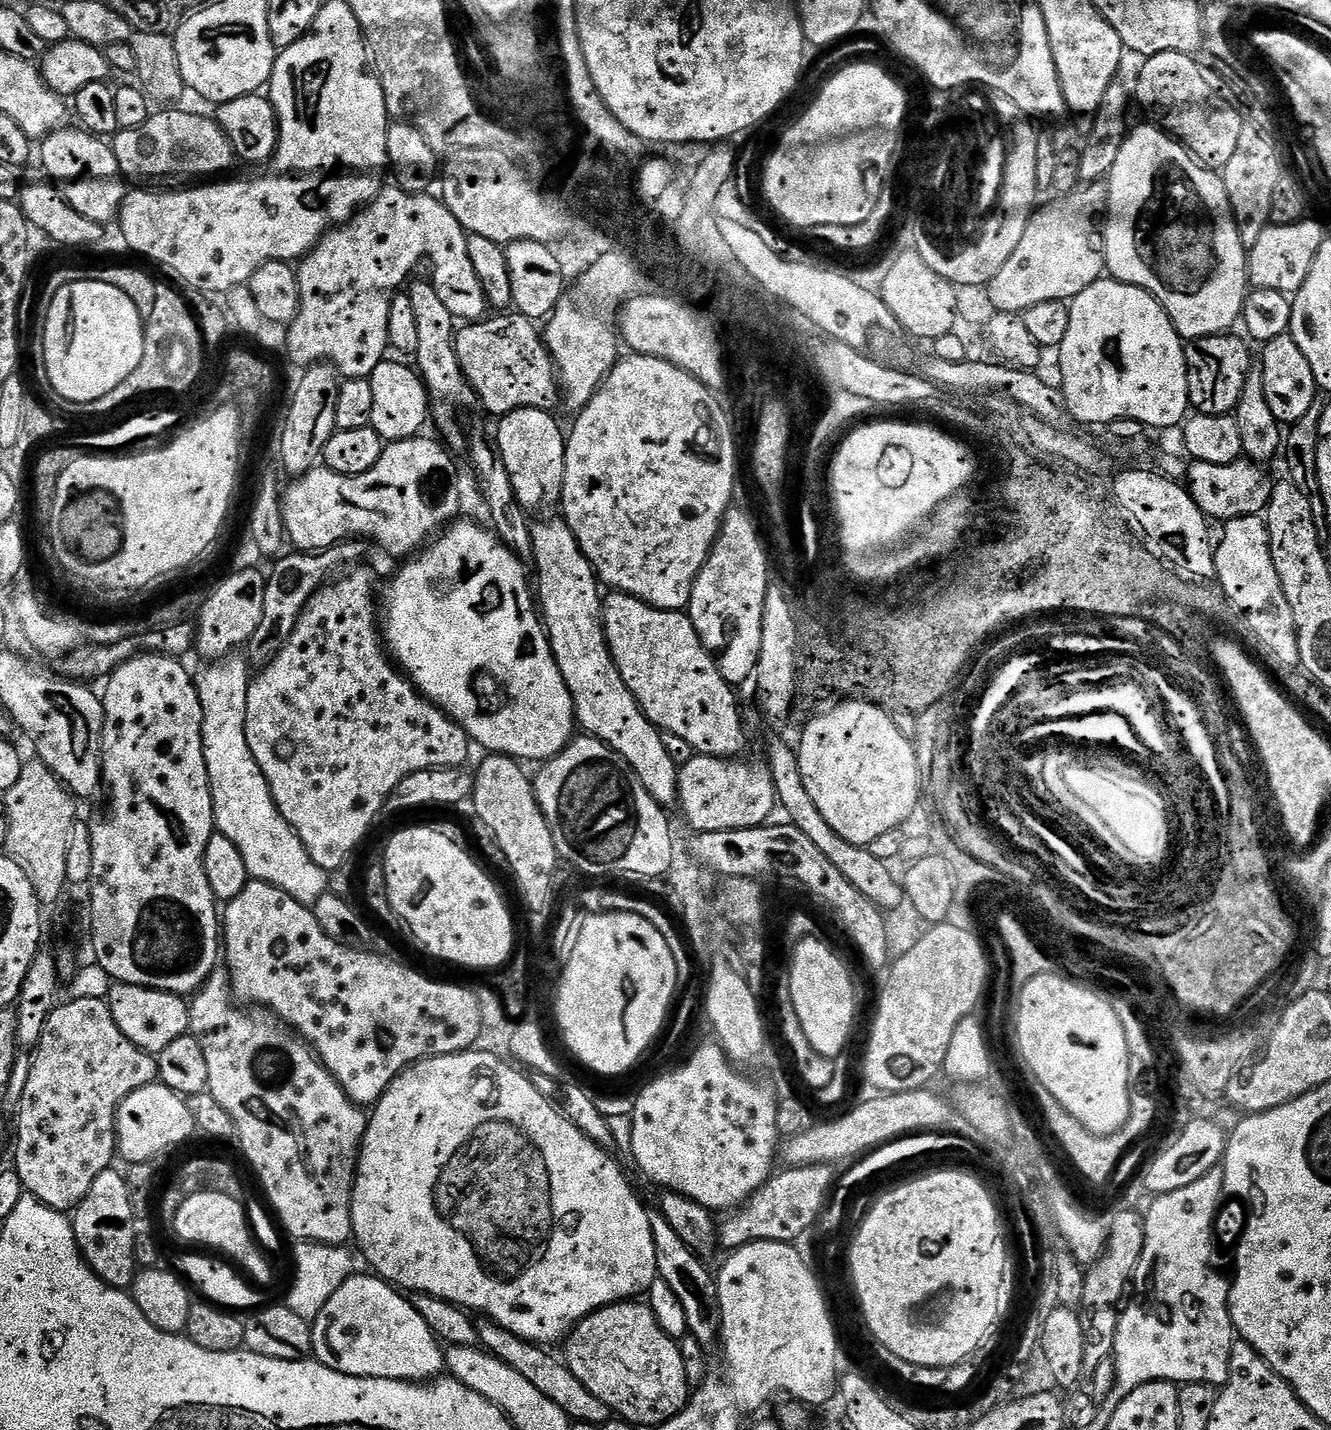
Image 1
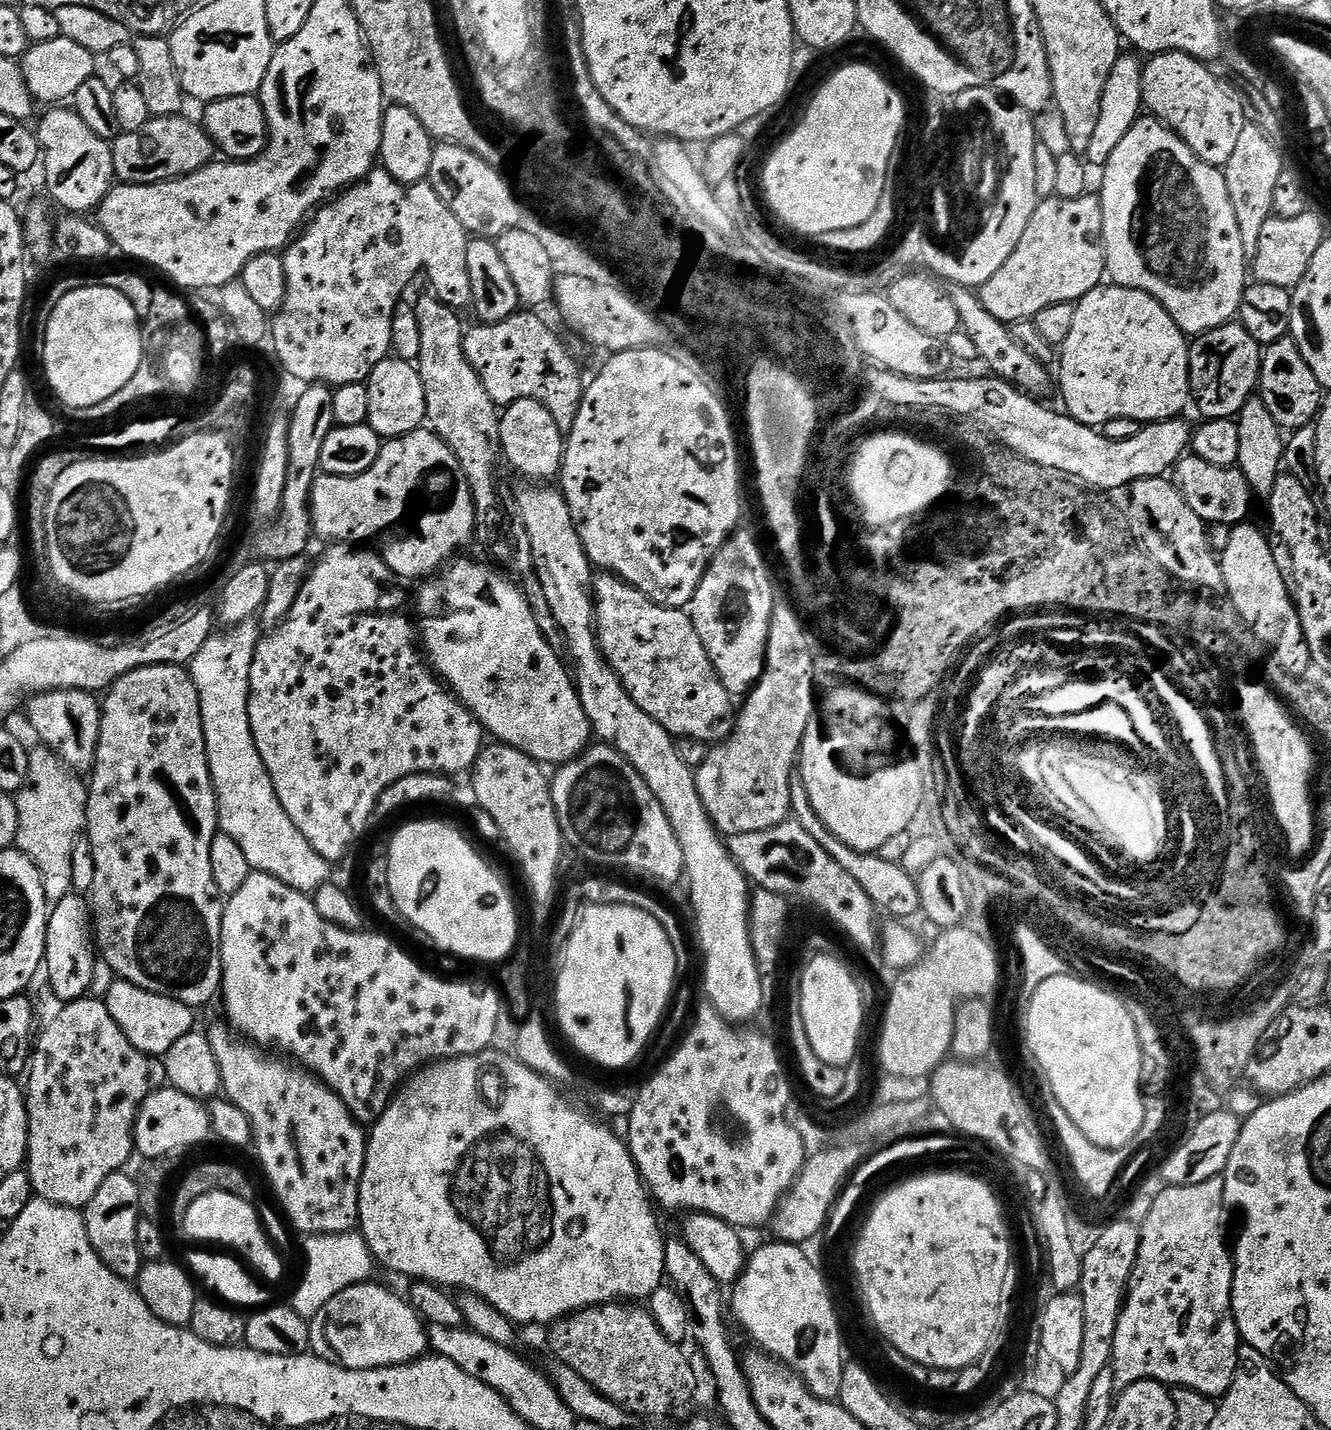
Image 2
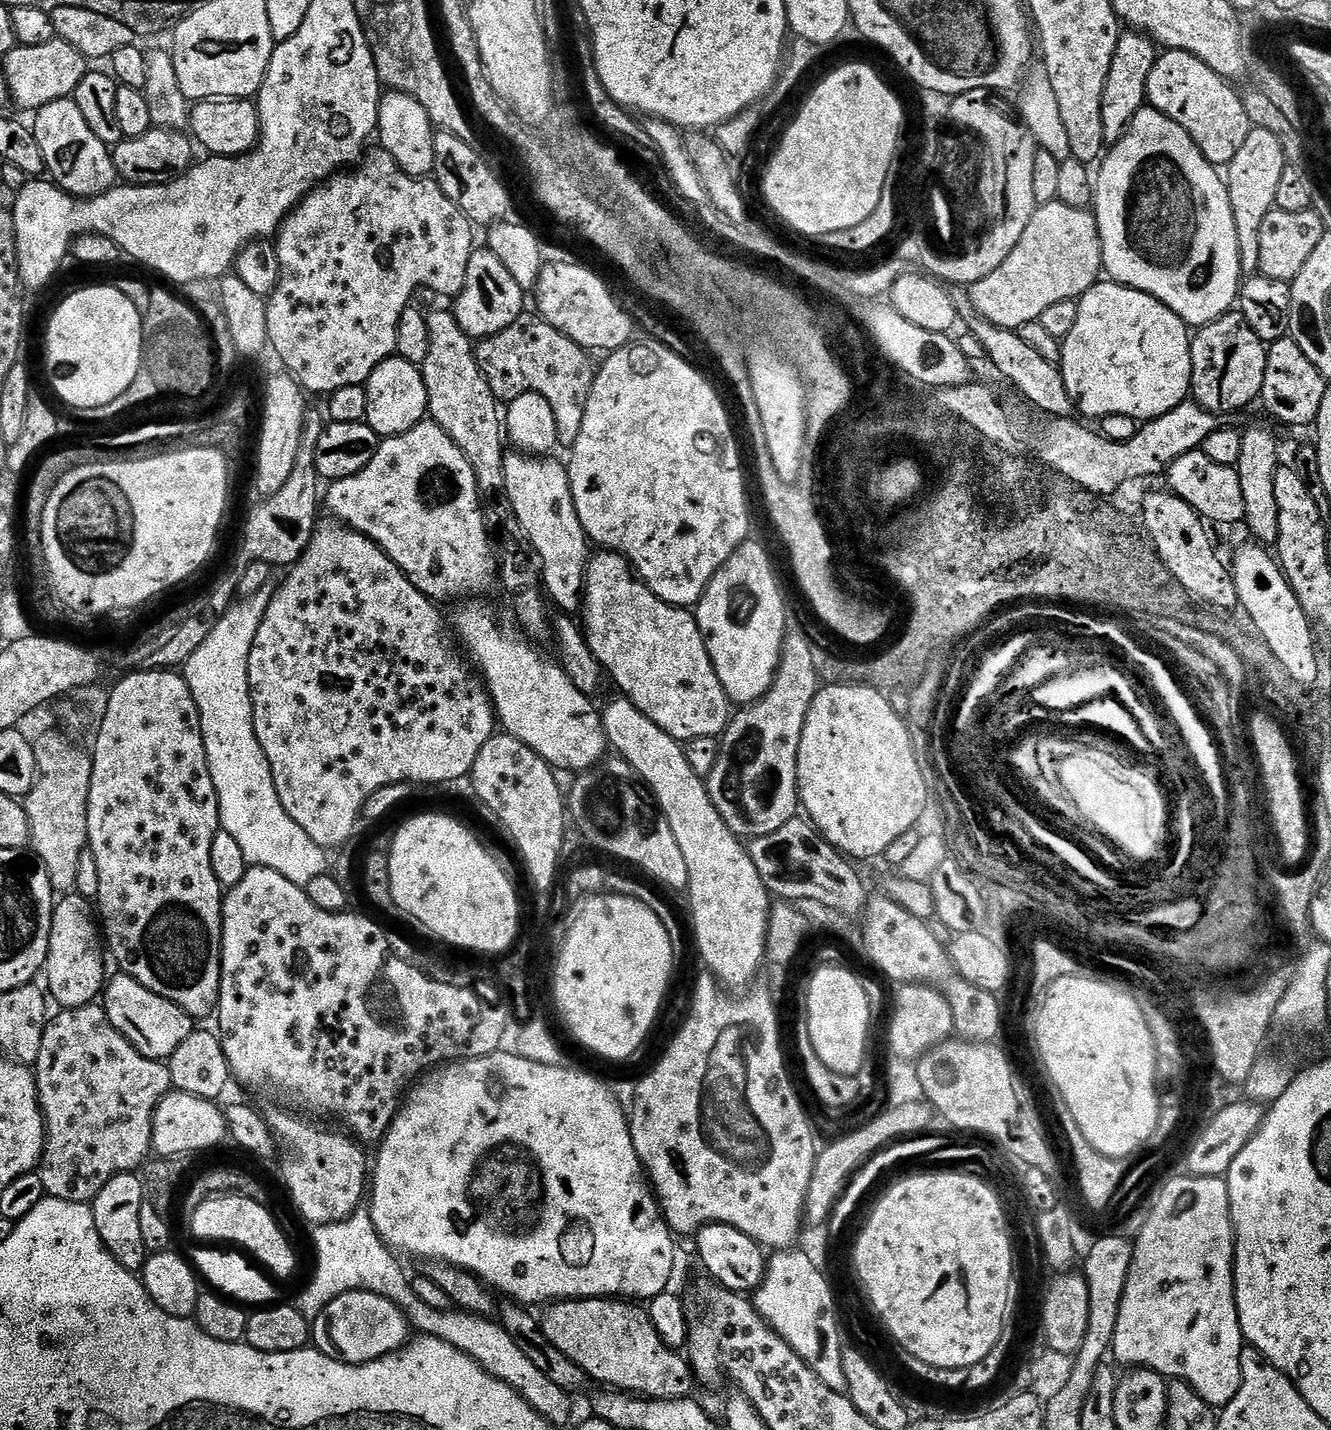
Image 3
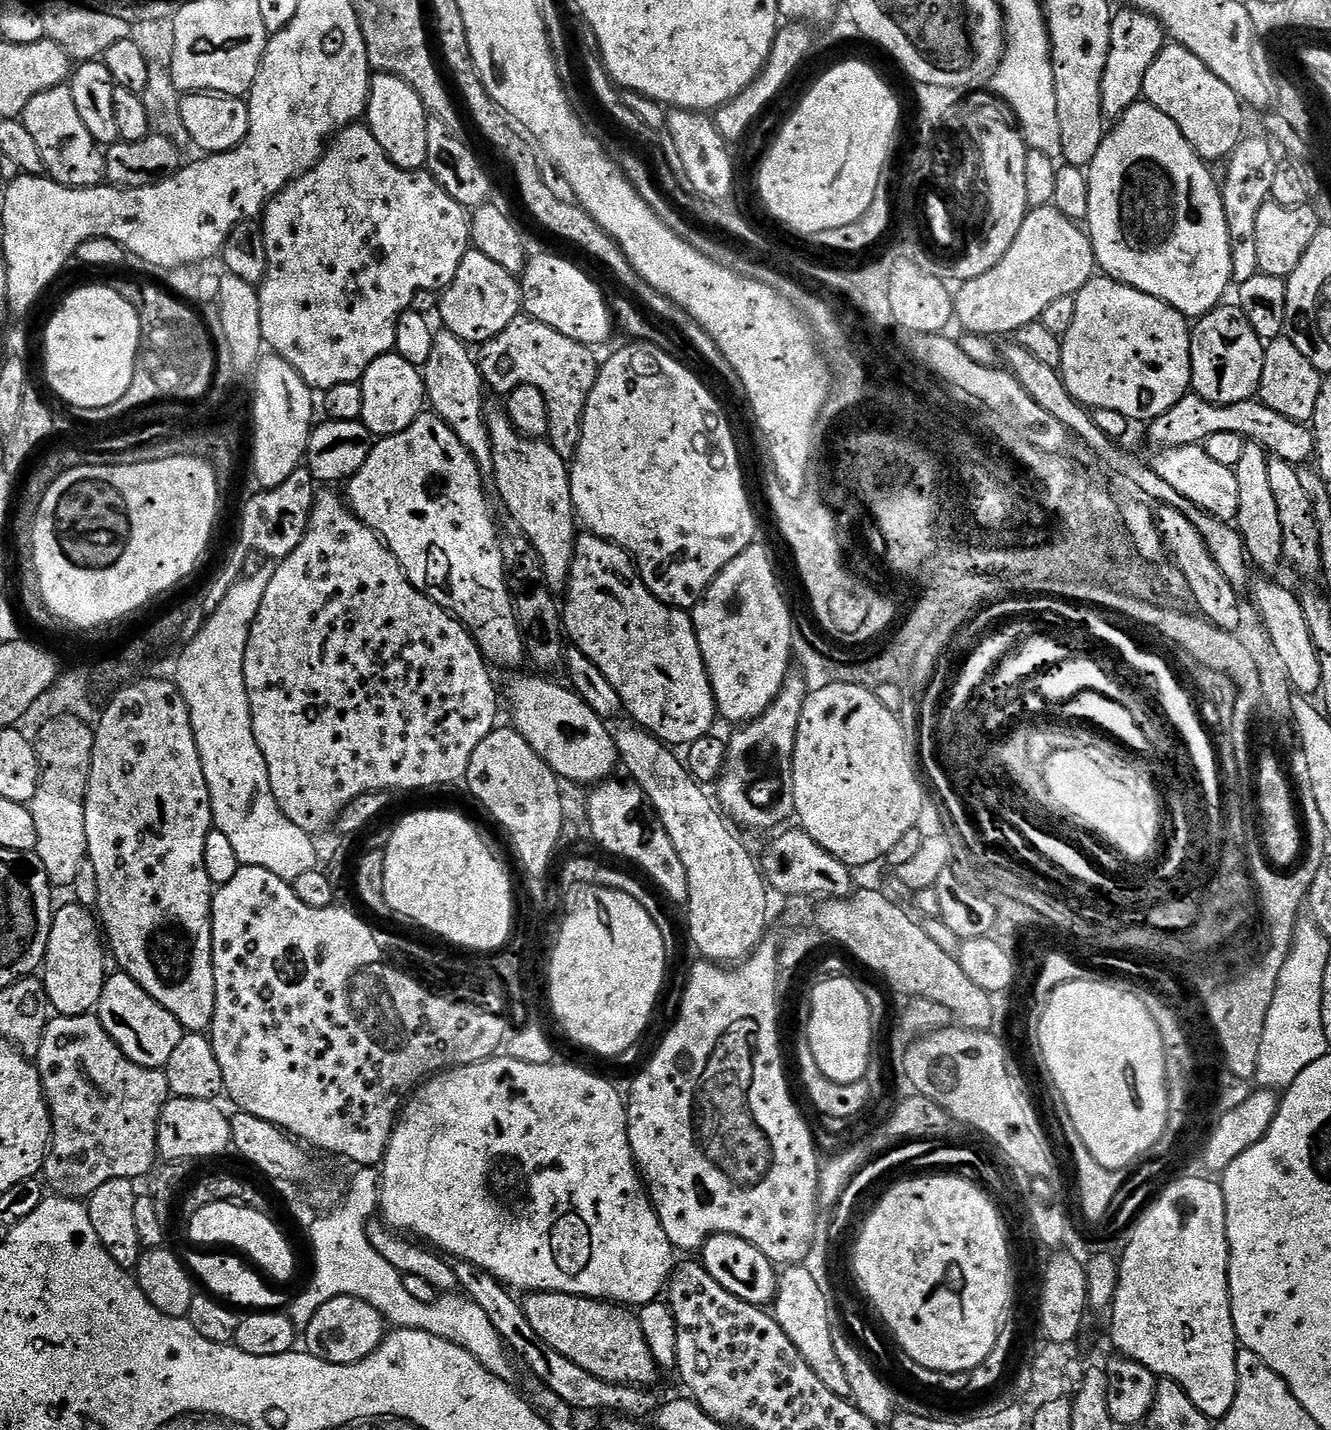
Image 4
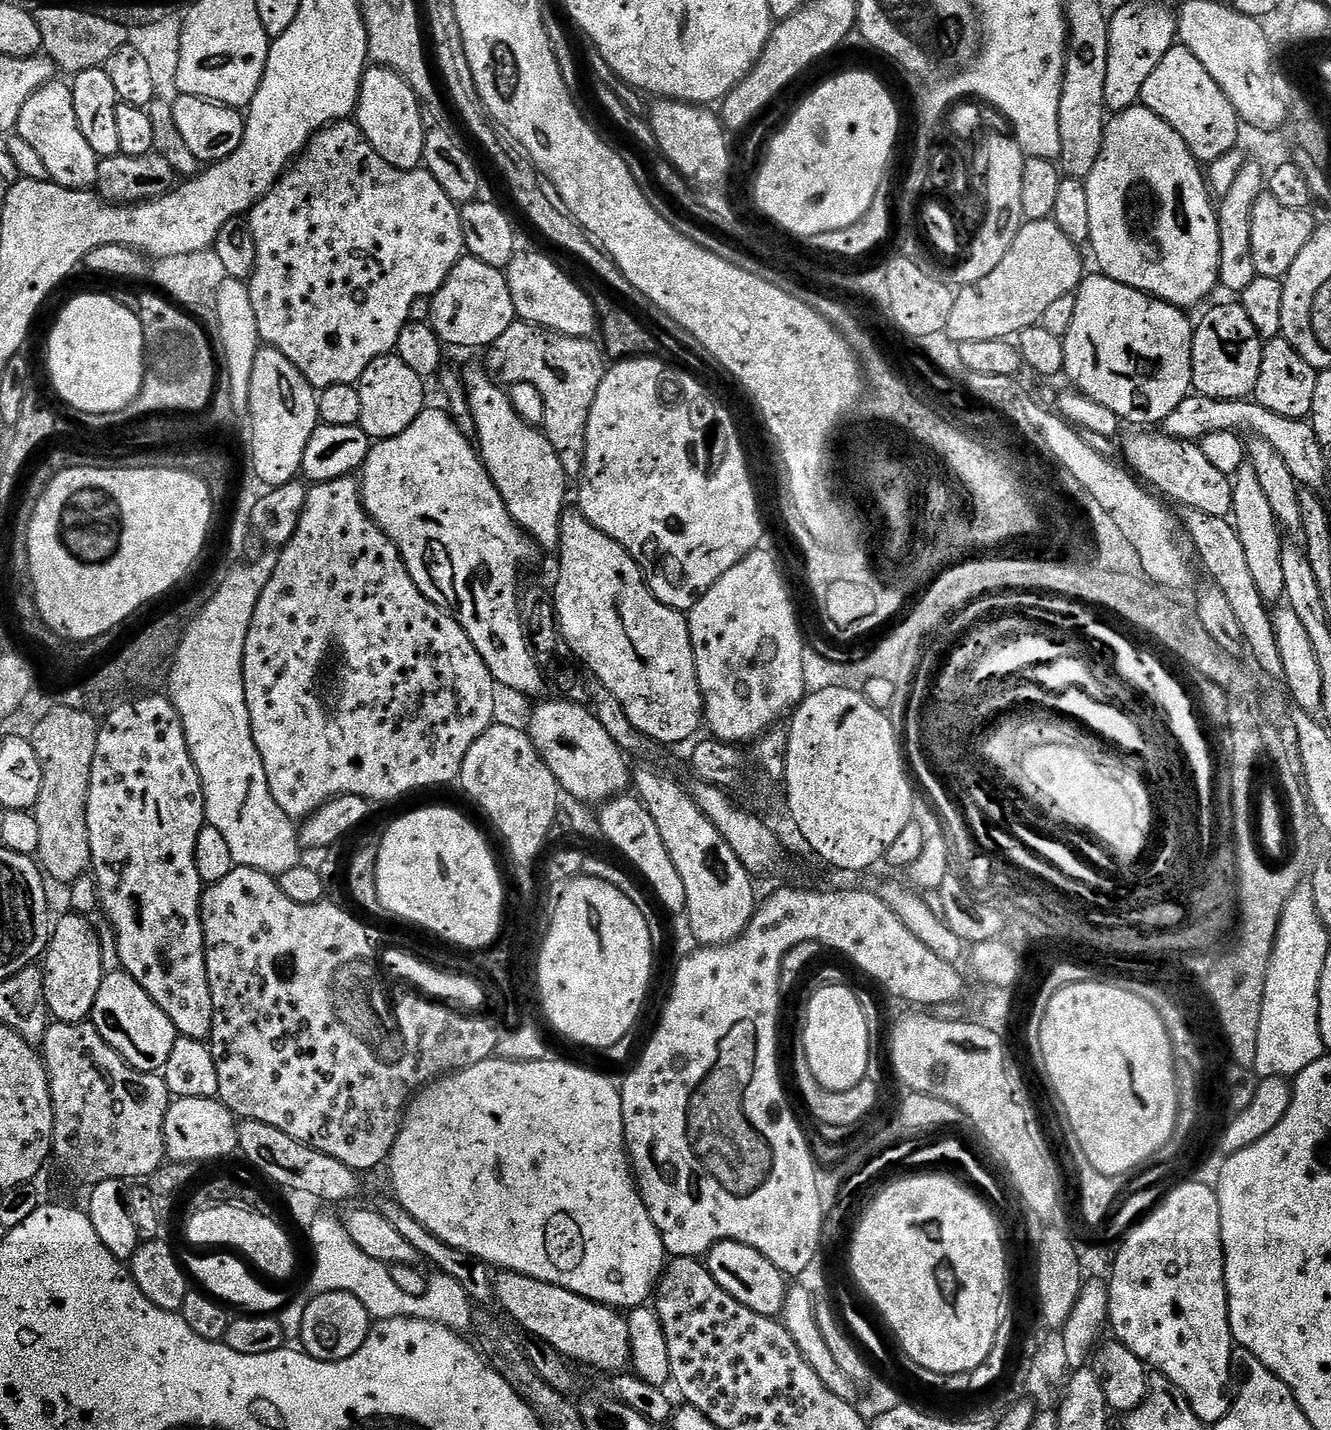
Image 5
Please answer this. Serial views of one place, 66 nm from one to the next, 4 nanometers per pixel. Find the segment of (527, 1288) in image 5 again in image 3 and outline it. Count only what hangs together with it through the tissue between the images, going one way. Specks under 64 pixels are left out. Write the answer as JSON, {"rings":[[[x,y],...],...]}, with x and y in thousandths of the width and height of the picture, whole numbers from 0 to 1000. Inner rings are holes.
{"rings":[[[436,907],[412,911],[404,928],[418,945],[430,952],[445,966],[483,978],[509,978],[518,974],[521,964],[516,952],[498,940],[488,926],[467,909]]]}

